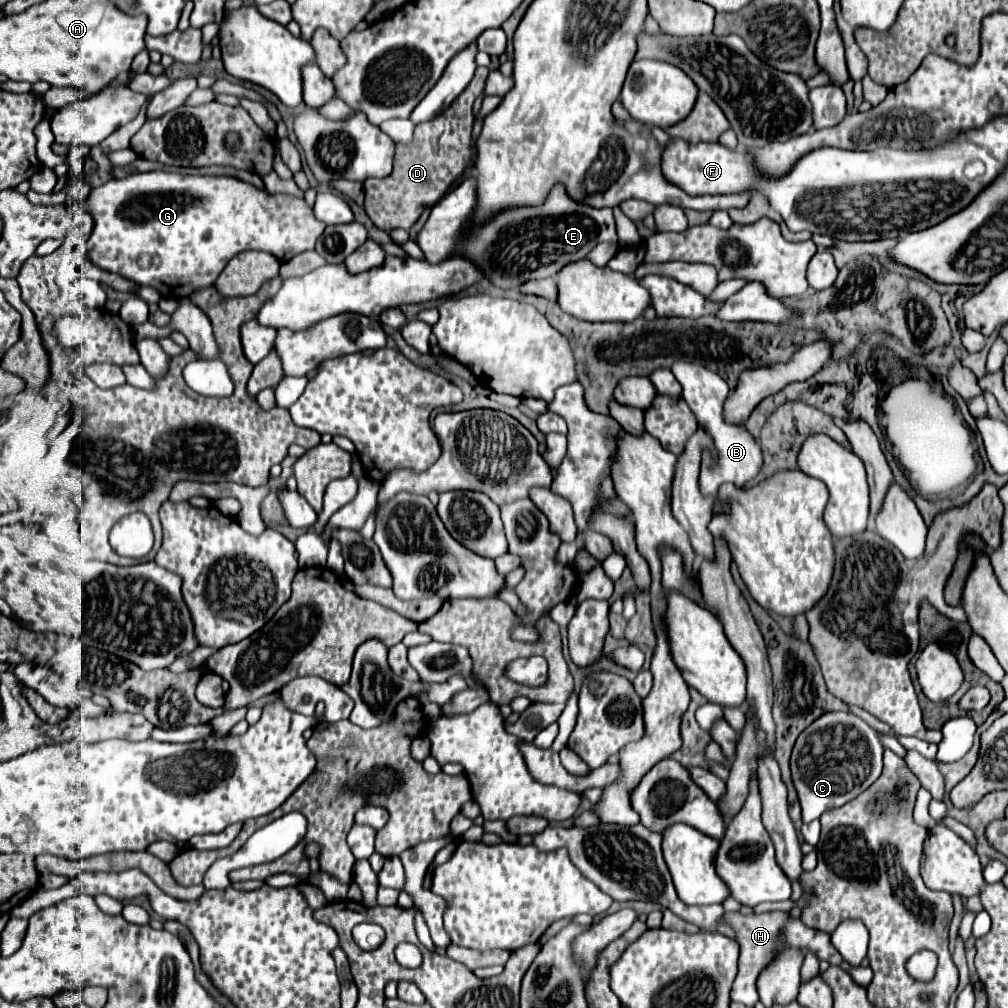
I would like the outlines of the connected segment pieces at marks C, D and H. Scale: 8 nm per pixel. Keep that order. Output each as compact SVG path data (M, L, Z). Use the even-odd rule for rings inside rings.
M828 711L812 721L796 739L790 759L792 781L802 807L802 821L810 823L824 811L842 807L866 791L882 773L882 743L878 733L860 717Z
M478 67L470 85L454 99L446 111L426 123L416 125L410 145L396 143L392 173L384 179L364 181L364 209L378 229L390 231L394 227L402 227L408 231L418 221L422 211L428 205L438 203L454 179L462 175L462 171L470 165L472 157L476 157L476 149L472 149L472 105L476 97L482 95L486 77L488 69Z
M726 911L724 921L734 929L736 941L740 945L738 975L736 975L736 981L732 987L732 999L738 1003L744 1003L748 1007L754 1007L758 1001L758 993L756 993L758 975L776 959L776 951L780 947L782 949L800 949L802 953L812 951L818 959L830 961L832 965L842 963L842 955L832 945L828 933L818 931L818 929L810 929L800 919L792 919L788 913L772 911L772 913L762 913L762 915L740 915L740 913Z

